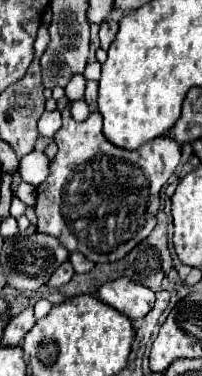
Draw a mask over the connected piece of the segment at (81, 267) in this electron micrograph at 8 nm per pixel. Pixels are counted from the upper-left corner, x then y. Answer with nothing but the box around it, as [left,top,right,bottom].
[69,251,93,273]

